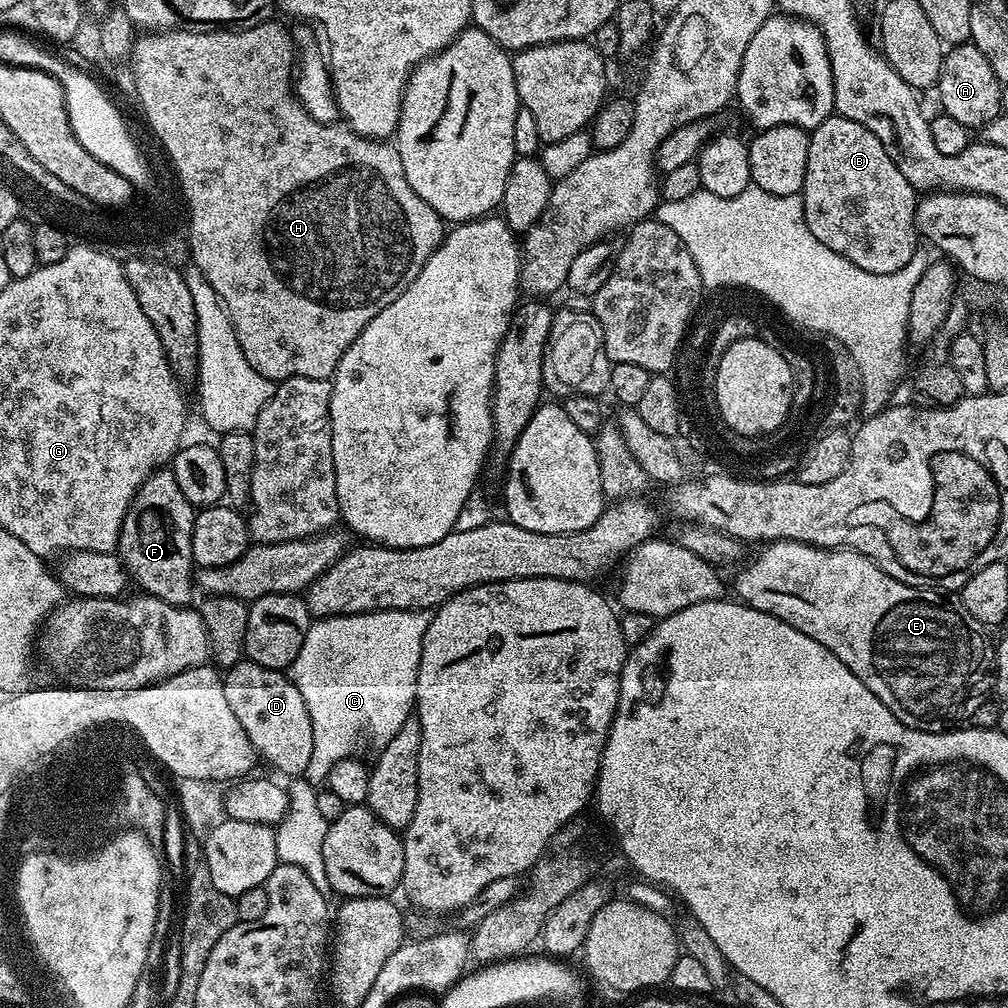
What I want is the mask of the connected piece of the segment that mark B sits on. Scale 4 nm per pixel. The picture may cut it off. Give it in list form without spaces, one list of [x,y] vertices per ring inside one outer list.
[[[839,114],[827,116],[817,128],[811,129],[808,137],[806,178],[804,179],[804,217],[810,234],[818,238],[830,250],[845,256],[854,266],[874,274],[890,274],[902,270],[906,262],[918,251],[916,227],[917,189],[906,182],[902,170],[886,154],[886,146],[866,126]]]

